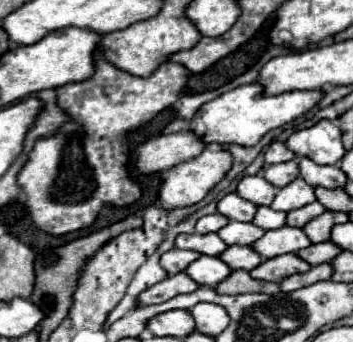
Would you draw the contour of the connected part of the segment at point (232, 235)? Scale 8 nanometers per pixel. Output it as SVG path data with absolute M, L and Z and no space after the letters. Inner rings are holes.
M230 220L222 230L218 230L218 236L228 244L240 244L240 246L248 246L252 242L256 242L258 238L264 236L264 230L254 226L252 222L238 222L238 220Z

